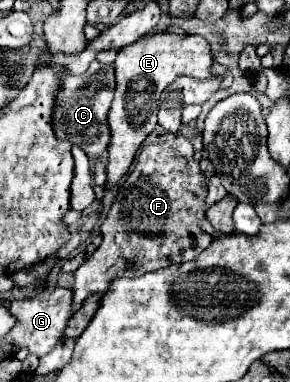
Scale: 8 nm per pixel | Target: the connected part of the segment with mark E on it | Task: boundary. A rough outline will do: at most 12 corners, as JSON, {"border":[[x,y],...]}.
{"border":[[200,35],[118,51],[106,185],[128,171],[178,75],[214,77]]}

